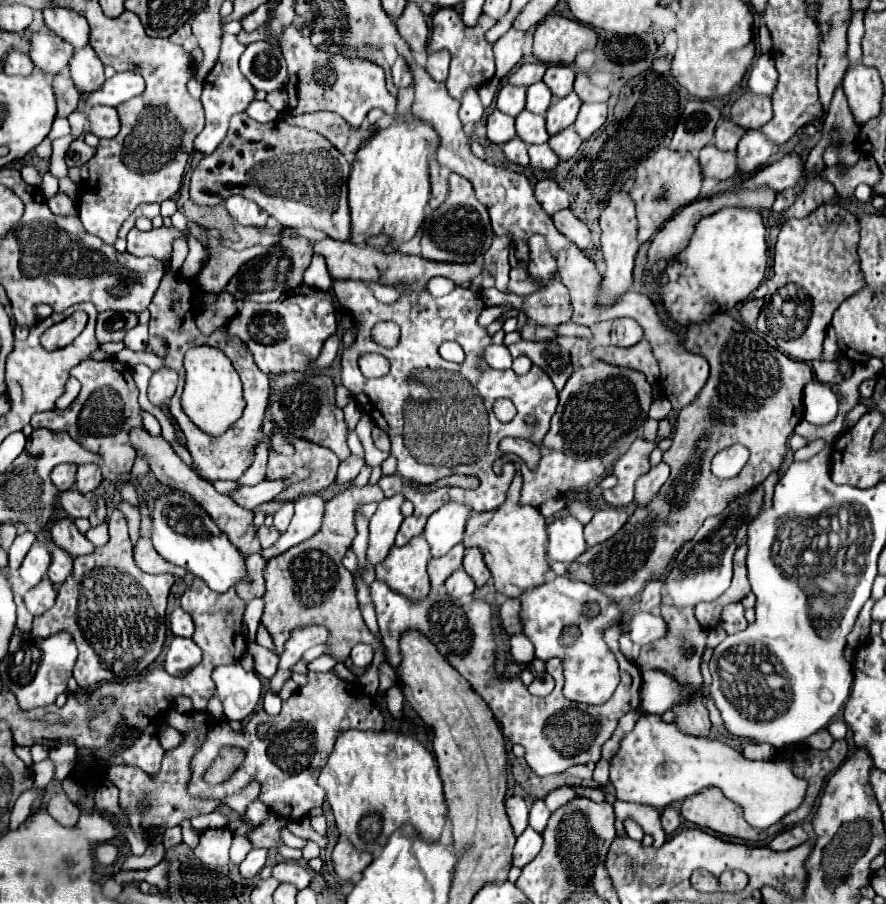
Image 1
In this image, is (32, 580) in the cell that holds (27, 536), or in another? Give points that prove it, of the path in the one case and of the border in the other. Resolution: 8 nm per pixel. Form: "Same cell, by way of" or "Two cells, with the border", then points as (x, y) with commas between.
Two cells, with the border (16, 572), (18, 568), (21, 566), (23, 559), (25, 559), (25, 557), (28, 555), (28, 552), (31, 550), (31, 547), (38, 542)

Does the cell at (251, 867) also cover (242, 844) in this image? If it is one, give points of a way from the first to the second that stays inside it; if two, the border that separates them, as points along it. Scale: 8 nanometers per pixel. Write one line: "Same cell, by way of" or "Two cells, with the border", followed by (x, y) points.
Two cells, with the border (237, 867), (245, 860), (245, 857), (249, 854), (249, 851), (252, 851), (254, 848)

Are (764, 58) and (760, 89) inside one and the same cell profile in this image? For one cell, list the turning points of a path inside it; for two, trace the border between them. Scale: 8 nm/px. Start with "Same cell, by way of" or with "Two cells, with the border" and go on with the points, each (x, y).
Same cell, by way of (760, 82)

